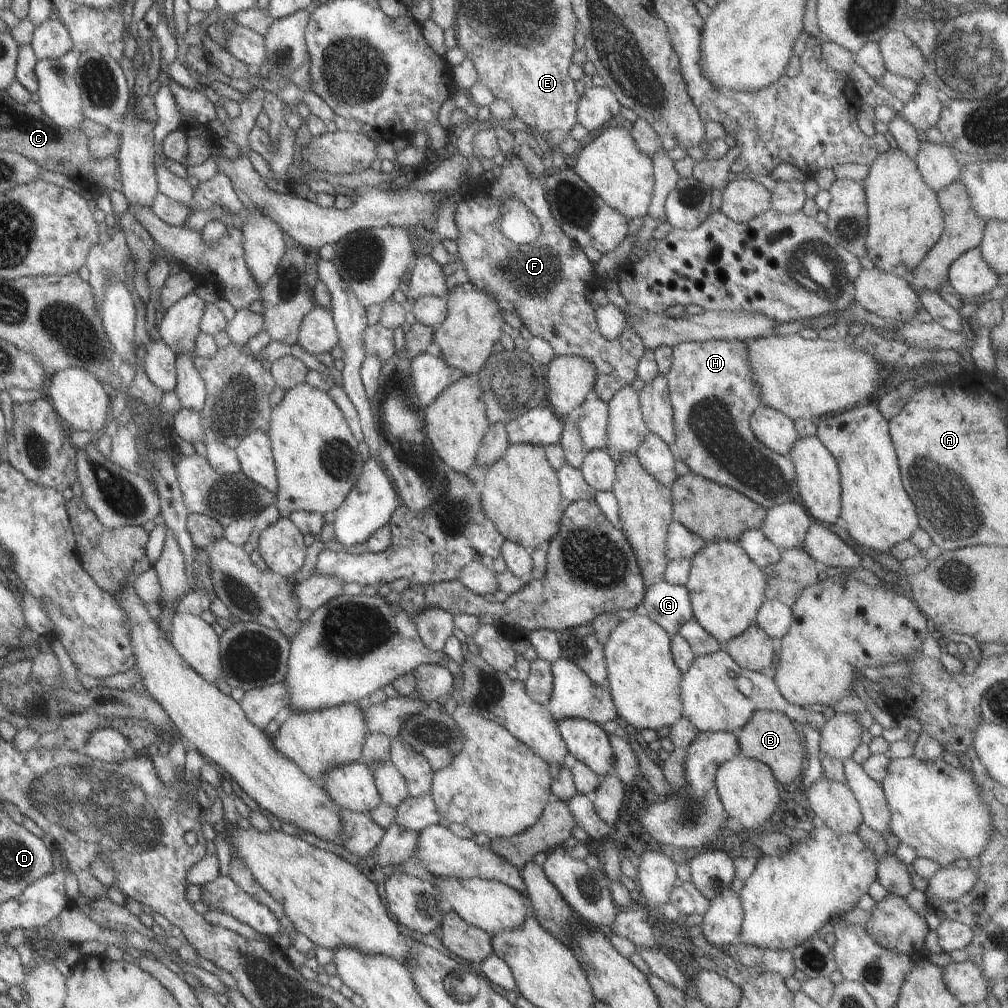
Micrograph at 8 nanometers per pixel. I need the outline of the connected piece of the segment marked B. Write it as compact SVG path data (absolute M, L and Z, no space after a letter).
M757 709L750 714L747 722L736 731L736 736L740 753L744 757L758 760L767 765L777 782L791 786L791 781L795 780L799 774L803 774L805 768L803 747L801 747L797 732L793 729L791 720L781 711Z

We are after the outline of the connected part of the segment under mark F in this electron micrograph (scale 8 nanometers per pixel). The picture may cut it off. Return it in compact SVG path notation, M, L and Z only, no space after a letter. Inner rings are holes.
M521 159L507 160L501 165L501 178L489 183L487 192L473 190L466 200L455 206L453 222L459 231L459 238L455 241L458 259L463 262L465 272L469 277L468 281L479 290L487 293L497 301L500 310L512 310L521 318L523 326L533 337L541 337L549 343L555 355L571 355L584 358L592 362L596 370L596 381L594 391L597 398L607 402L615 392L625 385L630 385L635 378L637 361L644 353L644 346L641 339L629 327L625 327L621 334L607 340L597 332L594 311L588 303L589 291L594 288L595 271L591 267L591 261L583 254L580 246L571 246L572 241L568 239L560 229L558 222L551 216L547 201L544 197L544 190L541 184L527 173L521 164ZM513 197L517 199L533 216L537 217L540 224L538 239L533 242L518 245L511 242L495 226L495 221L500 214L499 205L503 199Z

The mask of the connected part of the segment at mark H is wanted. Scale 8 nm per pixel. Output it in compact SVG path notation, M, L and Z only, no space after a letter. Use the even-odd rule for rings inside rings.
M737 339L683 341L674 344L671 349L671 365L665 375L674 428L674 437L670 444L673 458L682 460L692 473L732 488L764 509L791 501L794 468L790 458L778 455L763 446L751 432L748 423L753 409L760 405L760 392L747 362L744 341Z

